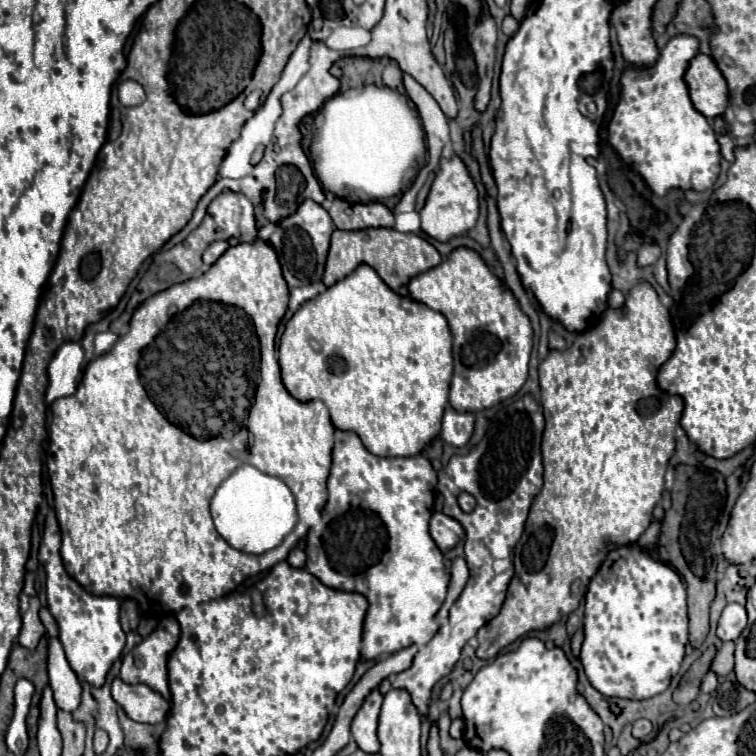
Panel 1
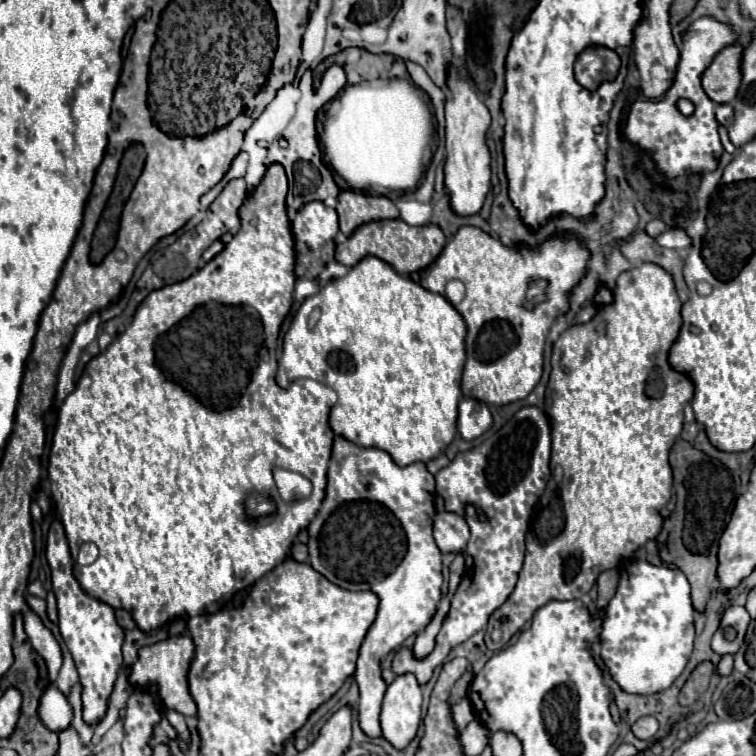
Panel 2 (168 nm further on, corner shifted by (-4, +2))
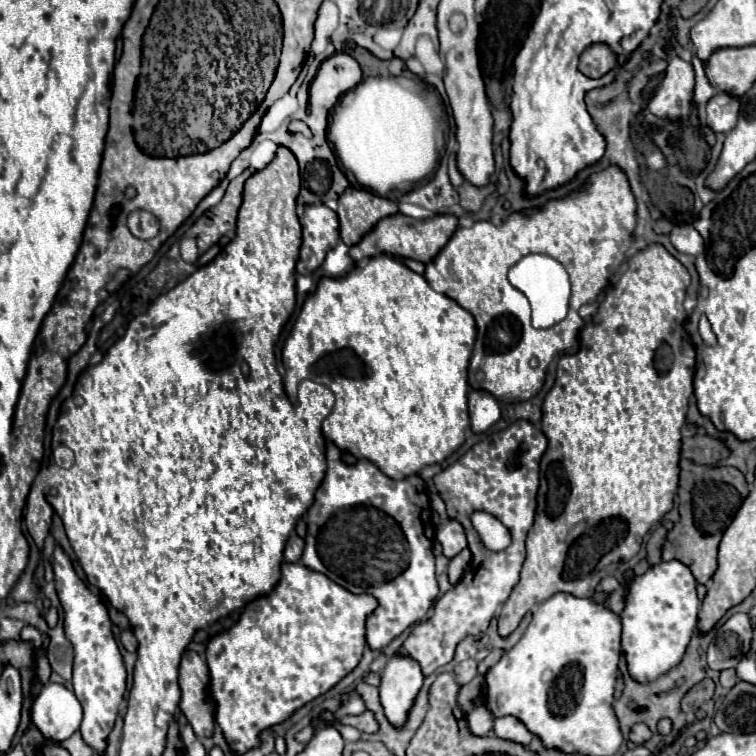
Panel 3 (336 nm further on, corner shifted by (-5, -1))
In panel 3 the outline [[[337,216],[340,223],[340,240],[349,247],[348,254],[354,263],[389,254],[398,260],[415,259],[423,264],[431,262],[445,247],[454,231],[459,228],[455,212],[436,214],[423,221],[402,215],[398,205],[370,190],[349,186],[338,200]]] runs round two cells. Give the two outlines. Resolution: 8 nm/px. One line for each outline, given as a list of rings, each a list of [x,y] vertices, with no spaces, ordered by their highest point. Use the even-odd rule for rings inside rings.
[[[349,186],[338,200],[340,240],[351,247],[385,217],[398,213],[398,205],[370,190]]]
[[[398,212],[394,216],[385,217],[377,222],[359,240],[359,243],[349,247],[348,254],[354,263],[363,263],[370,257],[384,254],[392,255],[392,257],[402,261],[405,259],[415,259],[415,261],[423,264],[429,263],[445,247],[454,231],[459,228],[460,222],[457,223],[455,214],[457,213],[436,214],[434,217],[417,221],[410,216],[402,215],[401,212]]]

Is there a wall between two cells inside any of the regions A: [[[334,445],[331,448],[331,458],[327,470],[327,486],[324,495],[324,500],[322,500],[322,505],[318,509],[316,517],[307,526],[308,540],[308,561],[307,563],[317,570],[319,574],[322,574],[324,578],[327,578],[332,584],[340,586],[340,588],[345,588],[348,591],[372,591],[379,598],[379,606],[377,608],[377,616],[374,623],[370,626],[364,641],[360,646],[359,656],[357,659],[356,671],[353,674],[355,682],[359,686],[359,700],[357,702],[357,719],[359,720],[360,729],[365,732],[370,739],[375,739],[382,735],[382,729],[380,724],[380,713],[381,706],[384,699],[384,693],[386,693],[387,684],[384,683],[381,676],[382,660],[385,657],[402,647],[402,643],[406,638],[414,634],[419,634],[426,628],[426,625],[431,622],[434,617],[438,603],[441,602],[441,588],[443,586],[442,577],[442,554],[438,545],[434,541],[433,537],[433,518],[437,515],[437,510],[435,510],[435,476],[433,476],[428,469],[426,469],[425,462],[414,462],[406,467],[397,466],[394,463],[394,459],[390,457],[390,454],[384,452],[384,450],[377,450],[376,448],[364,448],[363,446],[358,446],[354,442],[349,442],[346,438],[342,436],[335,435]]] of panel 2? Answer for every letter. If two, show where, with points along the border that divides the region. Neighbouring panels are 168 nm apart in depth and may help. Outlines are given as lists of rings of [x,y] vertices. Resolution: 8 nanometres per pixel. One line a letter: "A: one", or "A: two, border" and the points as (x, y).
A: one

